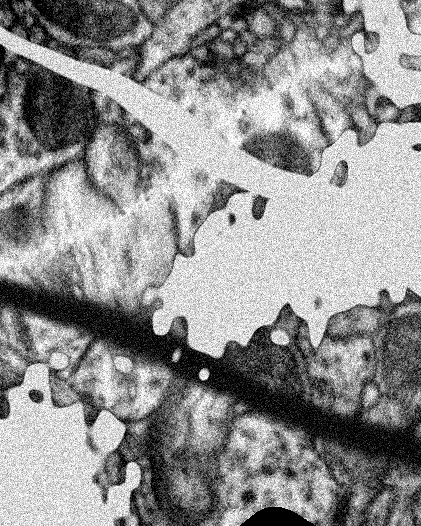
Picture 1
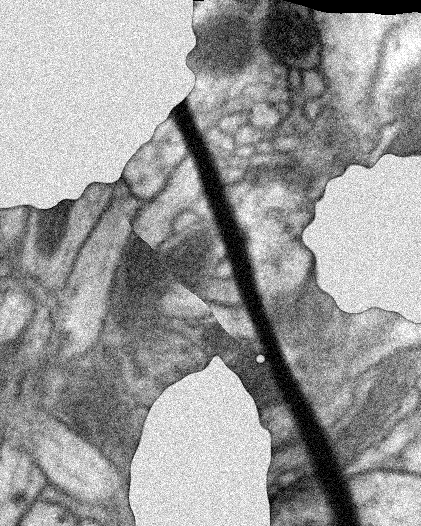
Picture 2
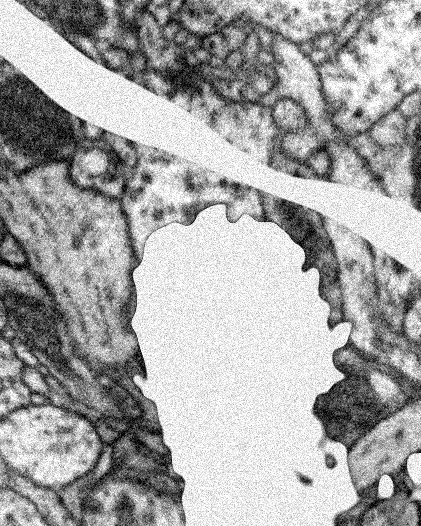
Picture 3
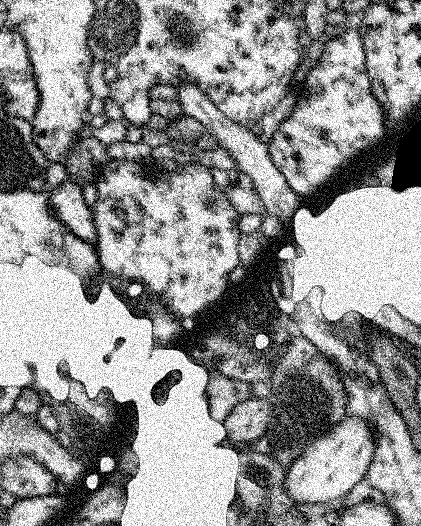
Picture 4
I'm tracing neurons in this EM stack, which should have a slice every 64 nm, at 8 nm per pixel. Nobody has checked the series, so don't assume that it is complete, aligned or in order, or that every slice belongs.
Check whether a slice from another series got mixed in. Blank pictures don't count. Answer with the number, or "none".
none

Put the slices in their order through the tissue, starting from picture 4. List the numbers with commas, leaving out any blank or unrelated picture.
4, 2, 3, 1

